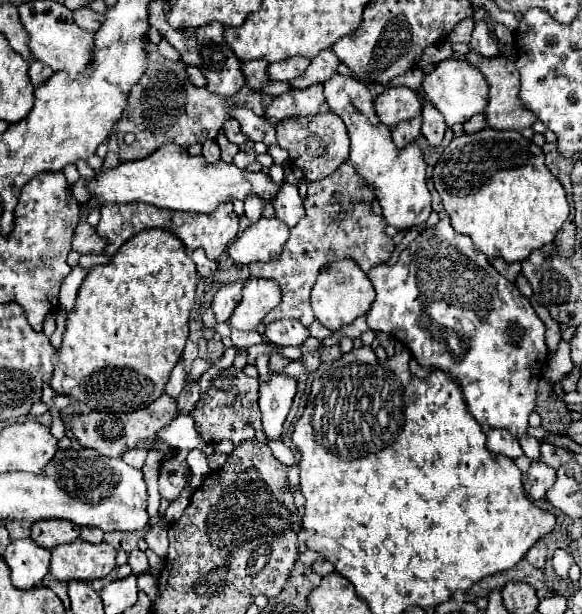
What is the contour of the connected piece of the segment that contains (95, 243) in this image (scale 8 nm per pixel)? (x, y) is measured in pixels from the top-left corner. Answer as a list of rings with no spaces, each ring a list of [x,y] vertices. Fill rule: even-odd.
[[[79,223],[73,235],[73,249],[79,253],[101,253],[107,247],[107,239],[101,237],[89,223]]]

